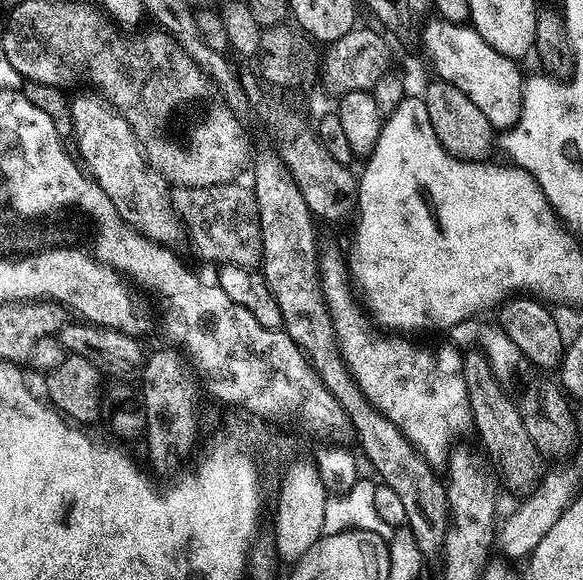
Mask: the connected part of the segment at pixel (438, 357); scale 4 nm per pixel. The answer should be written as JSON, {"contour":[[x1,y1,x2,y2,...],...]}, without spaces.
{"contour":[[328,248,319,253,319,279,320,289,324,292,324,303,328,305,328,313,332,316,332,325,336,331,336,343,340,345,340,354,344,359,344,365,348,368,348,374,351,376,353,383,358,386,358,390,362,393,371,408,376,409,381,415,385,416,390,422,394,424,409,442,416,447,417,452,424,457,426,463,434,462,434,468,437,470,443,469,450,459,450,453,453,451,452,443,463,434,464,431,469,431,472,428,472,411,470,410,470,398,468,397,468,390,466,388,466,378,464,377,464,356,456,348,451,348,450,345,444,344,436,353,432,353,430,349,423,348,420,344,415,344,412,340,407,340,407,335,404,334,390,334,394,336,383,336,374,325,368,321,366,313,360,309,360,304,356,301,356,296,352,293,352,286,354,290,353,281,350,279,350,268,344,260,340,257,340,252,336,248]]}

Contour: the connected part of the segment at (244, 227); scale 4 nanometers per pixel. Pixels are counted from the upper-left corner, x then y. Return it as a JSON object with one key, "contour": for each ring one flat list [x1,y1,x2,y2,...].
{"contour":[[247,183,214,186,176,186,172,188,172,206,183,227,192,235,197,250,208,260,237,264,252,270,263,261,262,226,258,218,258,202]]}

